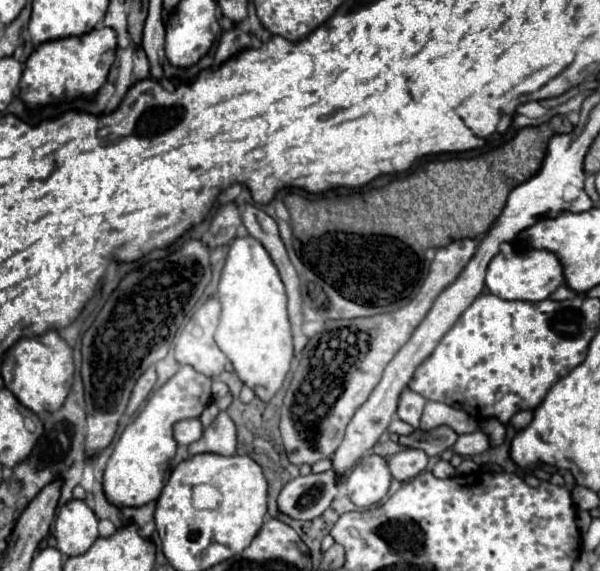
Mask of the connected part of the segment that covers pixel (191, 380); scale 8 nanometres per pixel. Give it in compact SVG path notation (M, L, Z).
M183 365L163 387L159 387L139 411L133 423L121 433L113 455L107 461L103 491L107 499L117 507L141 507L159 497L165 487L171 457L177 453L177 441L173 437L173 425L183 419L201 417L203 409L211 403L213 379Z

